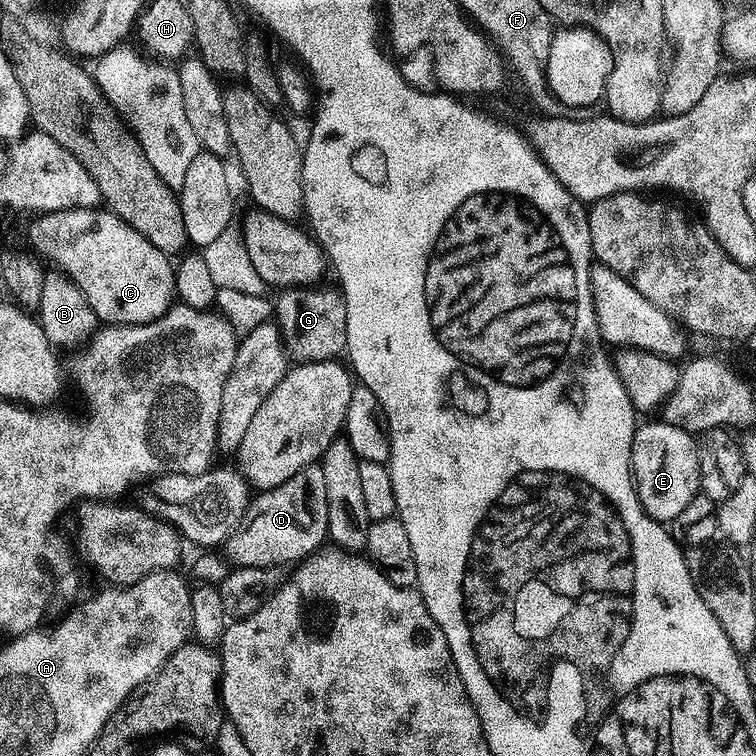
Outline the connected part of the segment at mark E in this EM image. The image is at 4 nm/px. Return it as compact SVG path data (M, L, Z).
M641 423L632 443L632 478L644 512L655 520L671 522L700 491L699 450L693 433L685 428Z

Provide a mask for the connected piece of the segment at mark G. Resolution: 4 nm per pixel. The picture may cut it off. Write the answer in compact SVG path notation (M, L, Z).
M293 286L283 289L274 300L274 318L279 324L284 345L296 362L337 359L347 349L346 302L339 287Z

